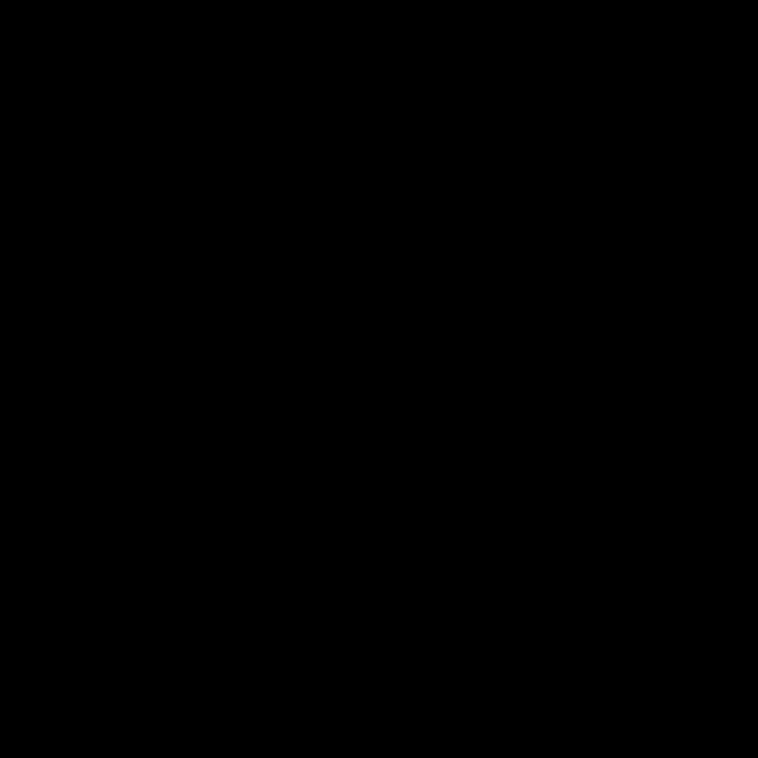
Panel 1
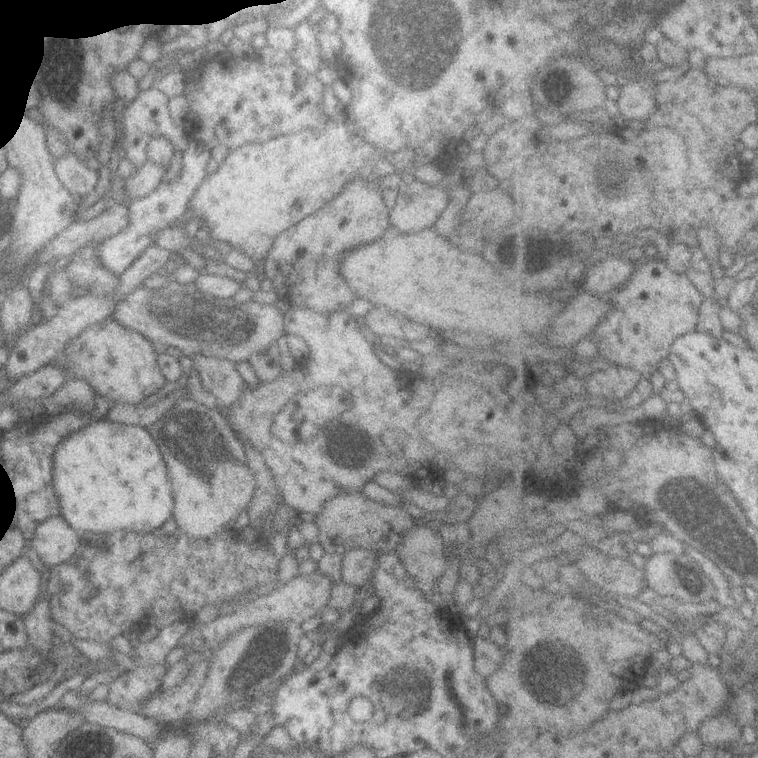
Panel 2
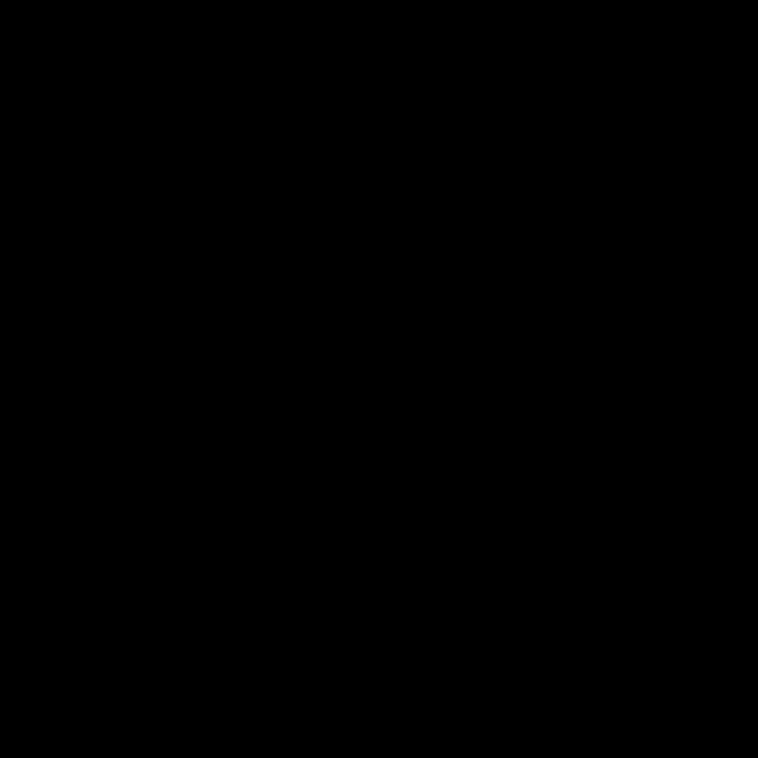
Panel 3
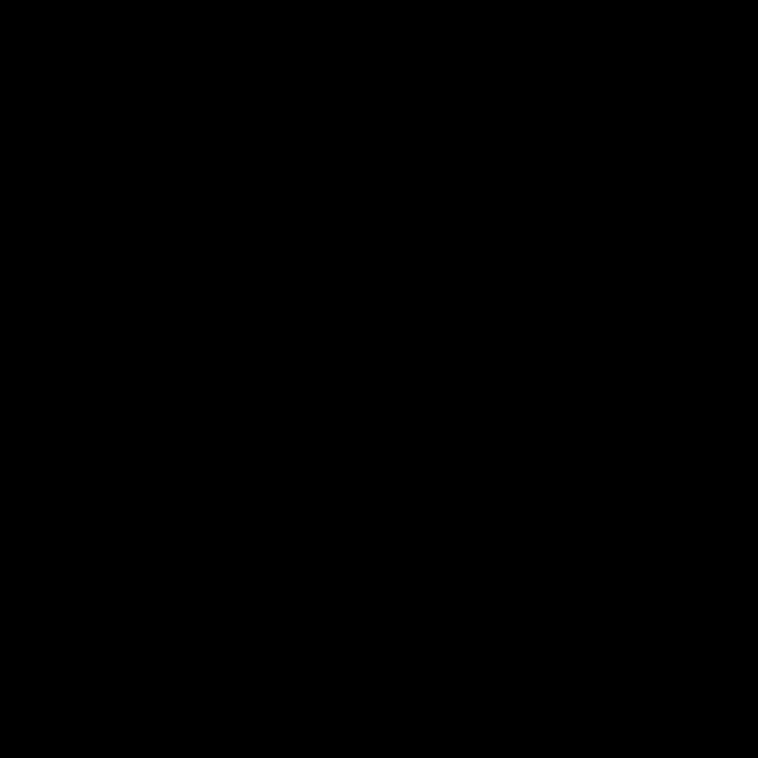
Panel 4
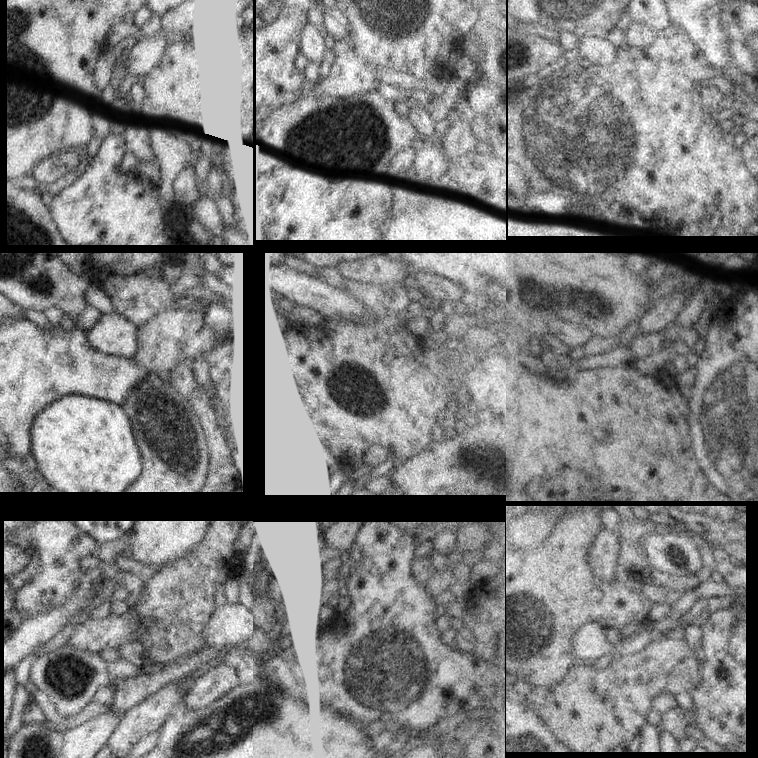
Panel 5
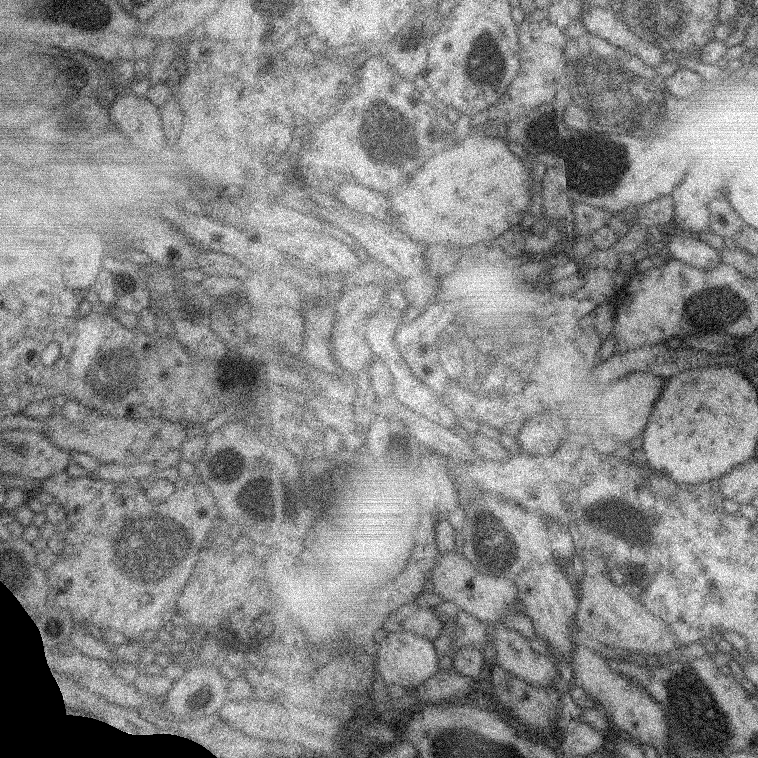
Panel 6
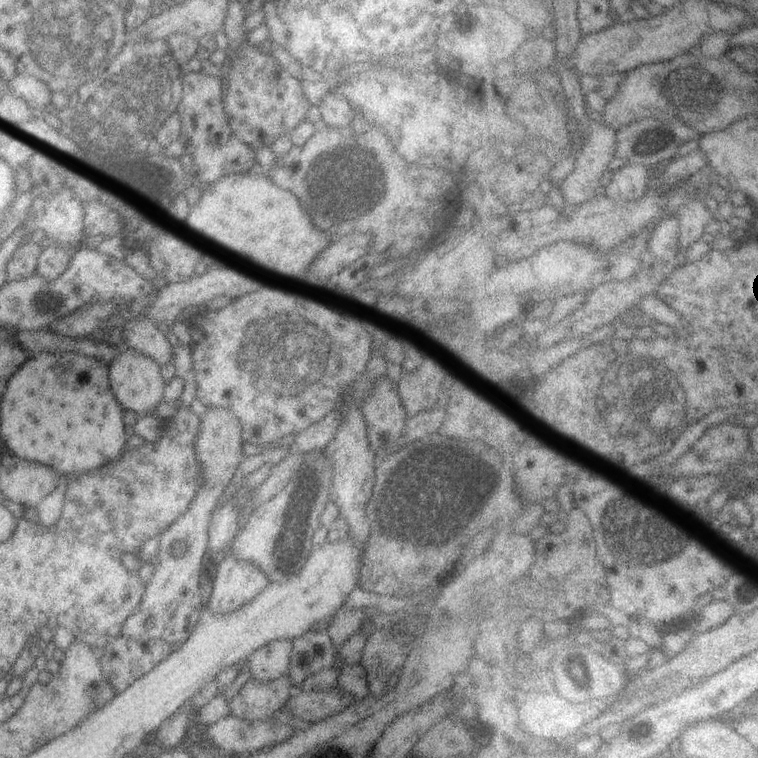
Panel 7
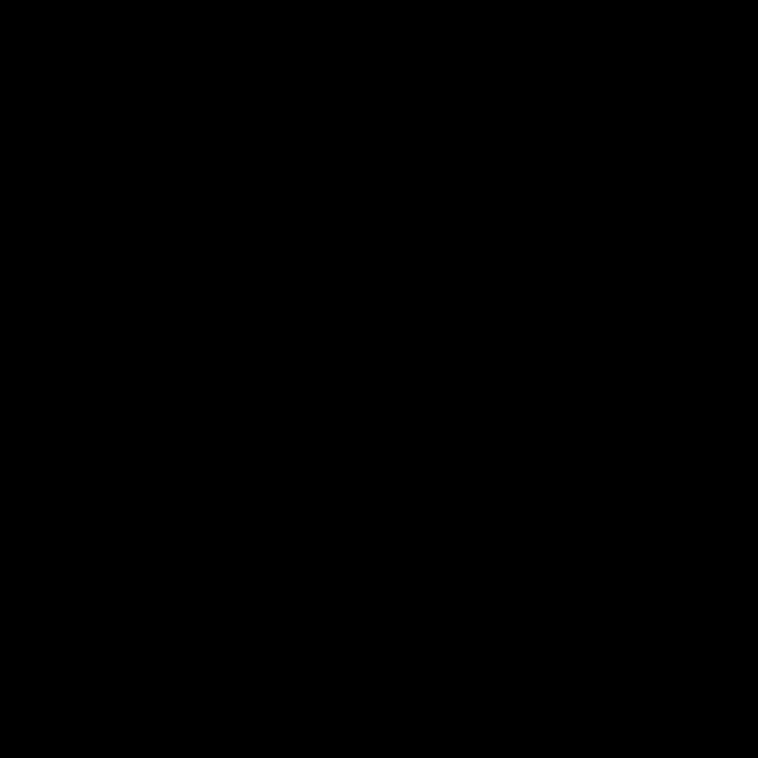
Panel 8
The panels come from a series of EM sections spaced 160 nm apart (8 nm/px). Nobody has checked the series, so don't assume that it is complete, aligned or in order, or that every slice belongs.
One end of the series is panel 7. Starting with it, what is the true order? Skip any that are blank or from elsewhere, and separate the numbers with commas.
7, 6, 2, 5

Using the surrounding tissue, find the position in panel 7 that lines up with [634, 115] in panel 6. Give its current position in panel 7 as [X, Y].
[103, 136]

